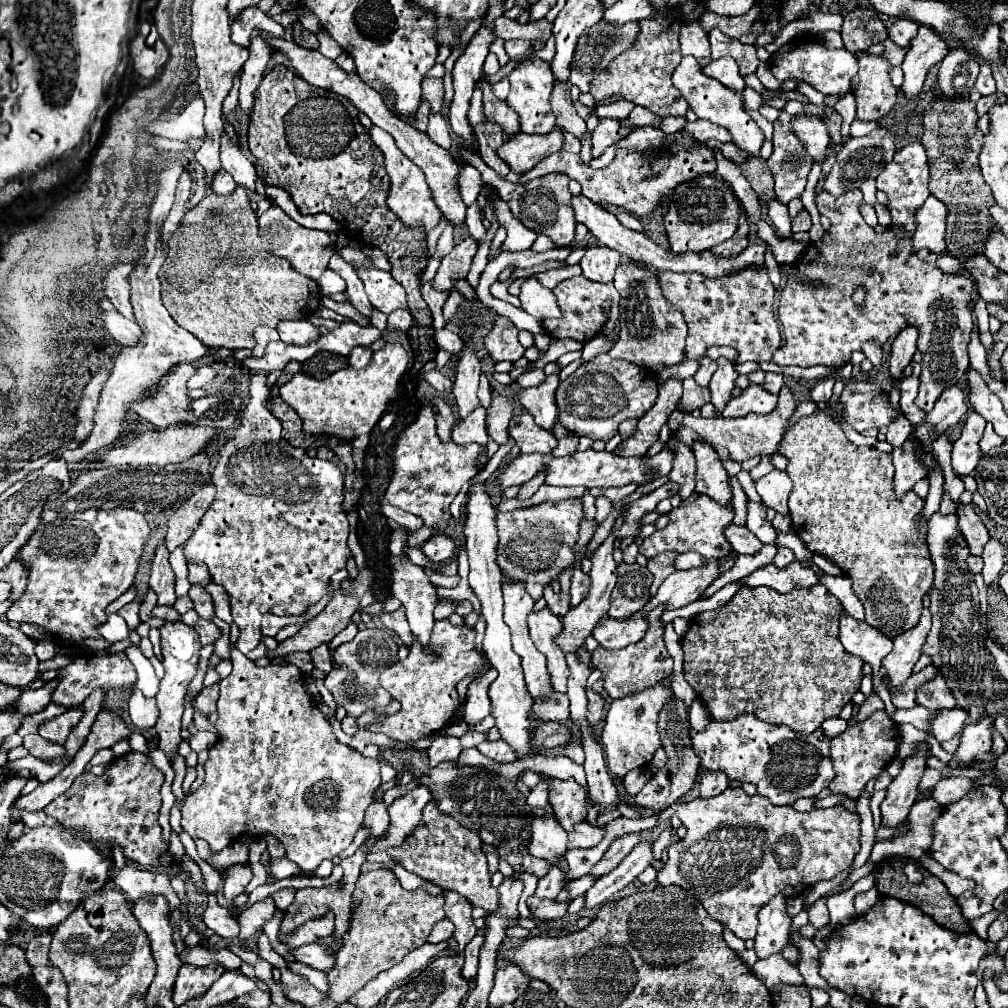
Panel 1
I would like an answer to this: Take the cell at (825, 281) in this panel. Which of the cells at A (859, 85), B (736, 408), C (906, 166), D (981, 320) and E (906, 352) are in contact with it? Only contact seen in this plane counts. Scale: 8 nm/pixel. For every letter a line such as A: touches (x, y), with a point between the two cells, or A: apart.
A: apart
B: apart
C: touches (902, 230)
D: touches (973, 313)
E: touches (917, 334)

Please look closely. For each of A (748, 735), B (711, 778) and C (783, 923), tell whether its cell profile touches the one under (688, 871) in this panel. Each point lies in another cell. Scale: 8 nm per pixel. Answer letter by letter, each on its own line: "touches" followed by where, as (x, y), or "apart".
A: touches (771, 802)
B: touches (715, 794)
C: touches (760, 909)

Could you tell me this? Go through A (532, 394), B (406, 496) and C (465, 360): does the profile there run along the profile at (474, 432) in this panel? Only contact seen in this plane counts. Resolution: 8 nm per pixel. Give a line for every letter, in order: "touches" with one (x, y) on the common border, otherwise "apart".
A: apart
B: touches (469, 444)
C: touches (469, 414)

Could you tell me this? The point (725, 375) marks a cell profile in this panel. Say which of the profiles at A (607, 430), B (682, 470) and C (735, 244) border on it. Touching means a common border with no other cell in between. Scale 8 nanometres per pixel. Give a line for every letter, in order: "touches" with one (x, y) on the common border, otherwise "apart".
A: apart
B: apart
C: apart

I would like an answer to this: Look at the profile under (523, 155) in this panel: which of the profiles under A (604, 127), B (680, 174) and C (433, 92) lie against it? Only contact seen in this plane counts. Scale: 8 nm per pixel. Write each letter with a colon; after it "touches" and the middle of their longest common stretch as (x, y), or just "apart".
A: apart
B: touches (541, 160)
C: apart

